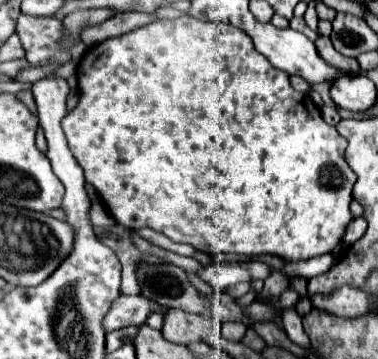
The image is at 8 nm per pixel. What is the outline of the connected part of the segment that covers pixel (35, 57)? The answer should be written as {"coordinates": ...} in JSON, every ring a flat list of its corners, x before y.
{"coordinates":[[17,17,17,35,27,51,27,61,35,67,63,65,67,61,81,61,87,45,75,41,73,47,65,49,61,39,65,35,63,23,55,17]]}

